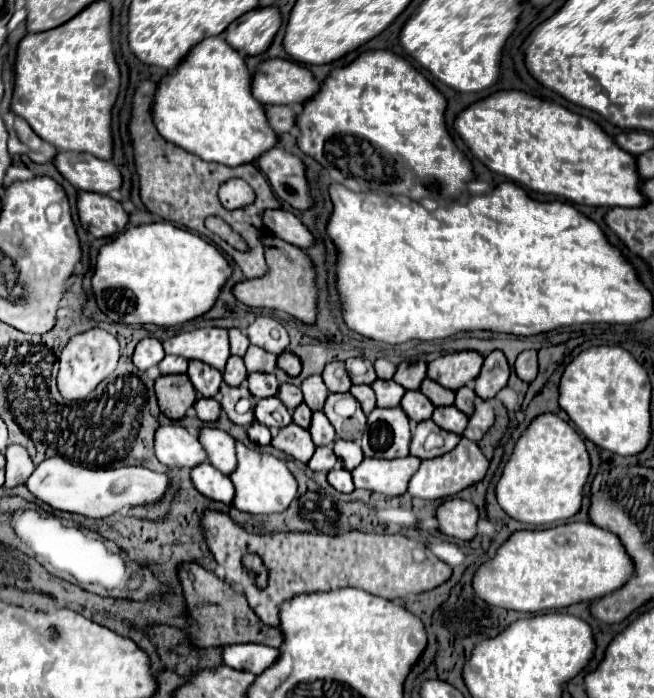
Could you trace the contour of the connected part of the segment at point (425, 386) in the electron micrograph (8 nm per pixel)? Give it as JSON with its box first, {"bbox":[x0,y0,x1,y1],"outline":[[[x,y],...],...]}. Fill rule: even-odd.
{"bbox":[420,378,454,406],"outline":[[[424,378],[422,386],[420,386],[420,392],[424,396],[428,396],[434,406],[450,406],[450,404],[454,404],[454,392],[444,388],[442,384],[434,384],[434,380],[430,380],[430,378]]]}

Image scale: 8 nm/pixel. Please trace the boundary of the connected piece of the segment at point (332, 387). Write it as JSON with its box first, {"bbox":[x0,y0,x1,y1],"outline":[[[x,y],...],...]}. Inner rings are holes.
{"bbox":[322,360,352,392],"outline":[[[340,360],[326,364],[326,368],[322,372],[322,380],[330,392],[348,392],[352,386],[348,372],[344,368],[344,362],[340,362]]]}

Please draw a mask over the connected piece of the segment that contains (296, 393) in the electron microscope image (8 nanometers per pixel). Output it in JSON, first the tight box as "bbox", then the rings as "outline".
{"bbox":[276,384,302,412],"outline":[[[280,384],[276,396],[284,402],[284,406],[288,408],[288,412],[292,412],[302,402],[302,392],[294,384]]]}

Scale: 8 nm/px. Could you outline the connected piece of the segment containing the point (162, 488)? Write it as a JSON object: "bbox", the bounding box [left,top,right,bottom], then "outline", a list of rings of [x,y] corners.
{"bbox":[26,458,168,518],"outline":[[[50,458],[36,466],[36,472],[26,482],[28,490],[54,510],[76,512],[88,518],[104,518],[126,506],[150,504],[162,498],[168,488],[168,476],[156,474],[144,466],[122,466],[116,470],[90,470],[70,464],[64,458]]]}

